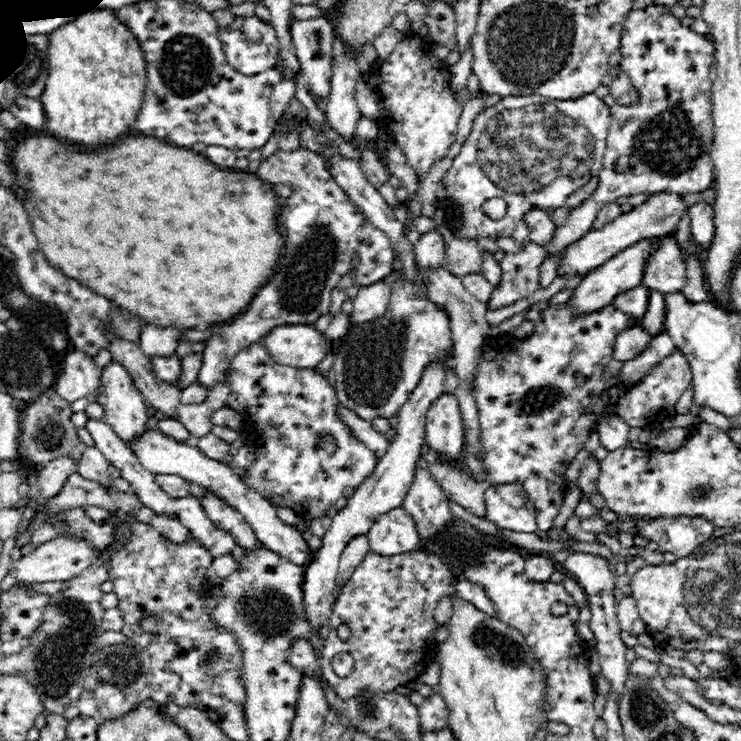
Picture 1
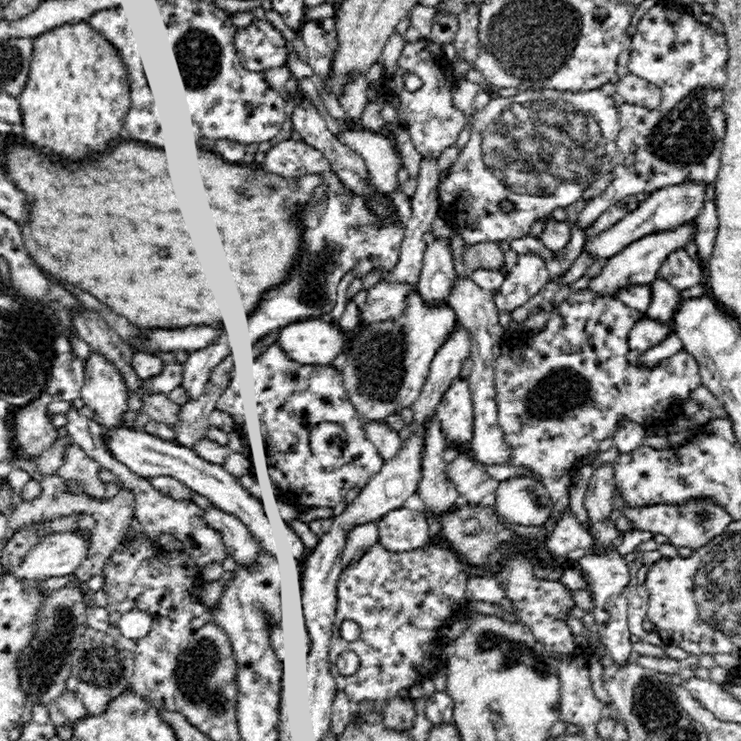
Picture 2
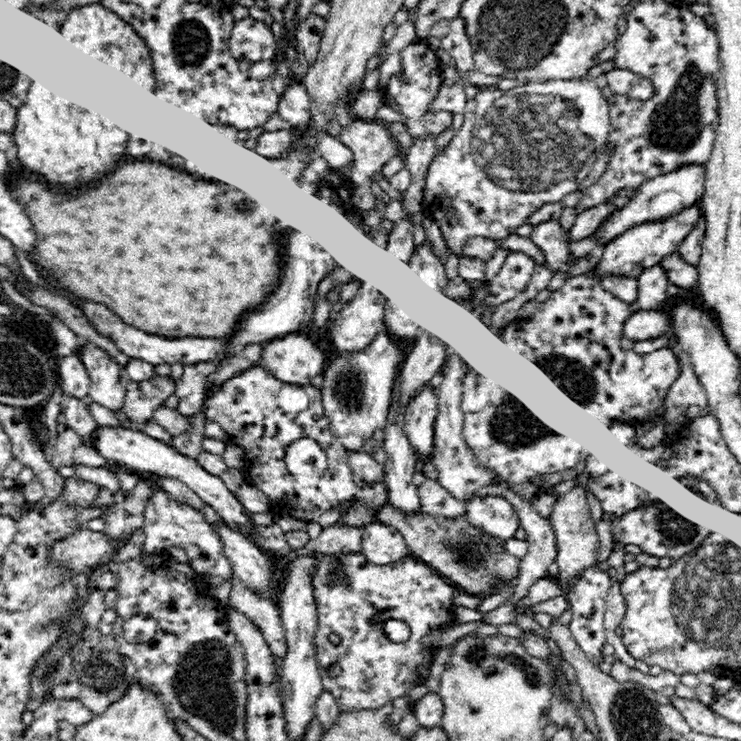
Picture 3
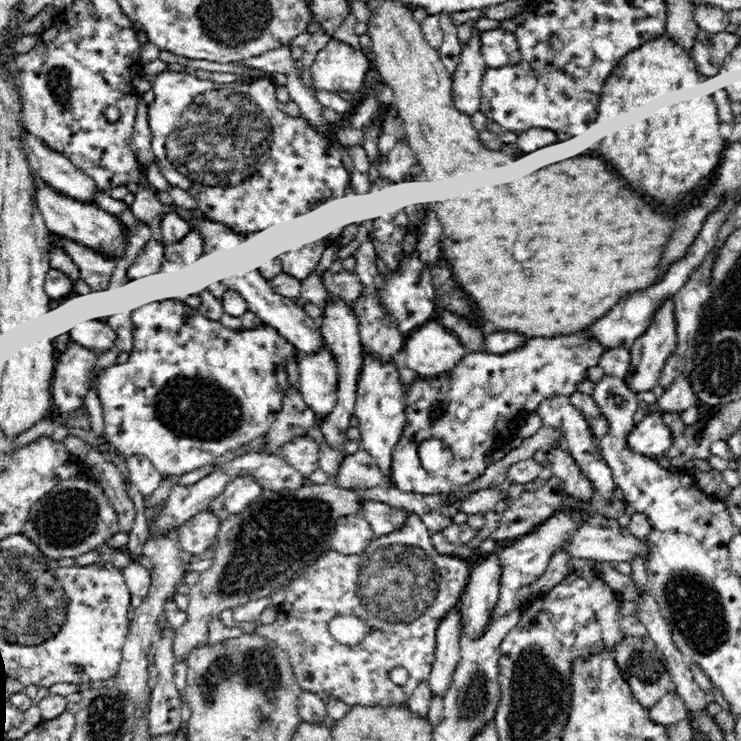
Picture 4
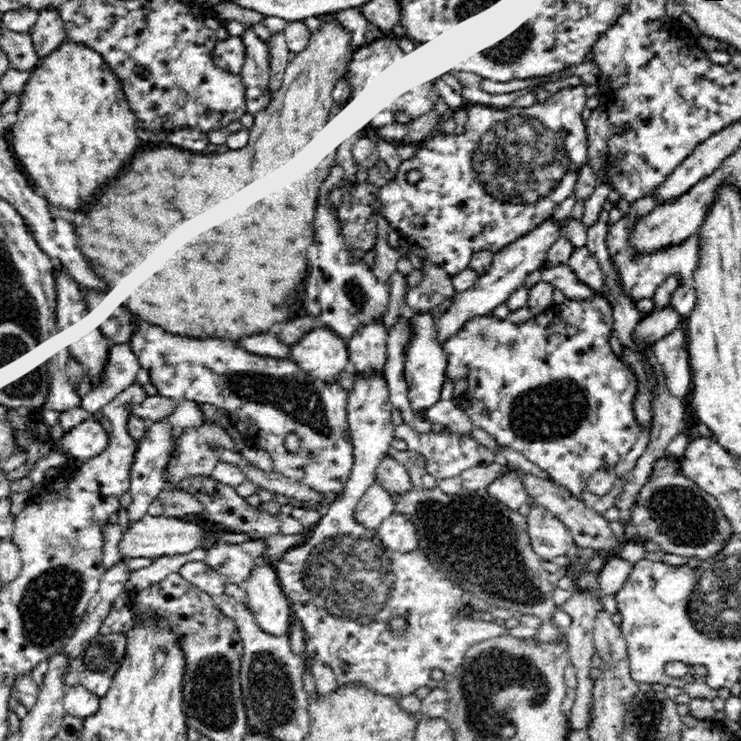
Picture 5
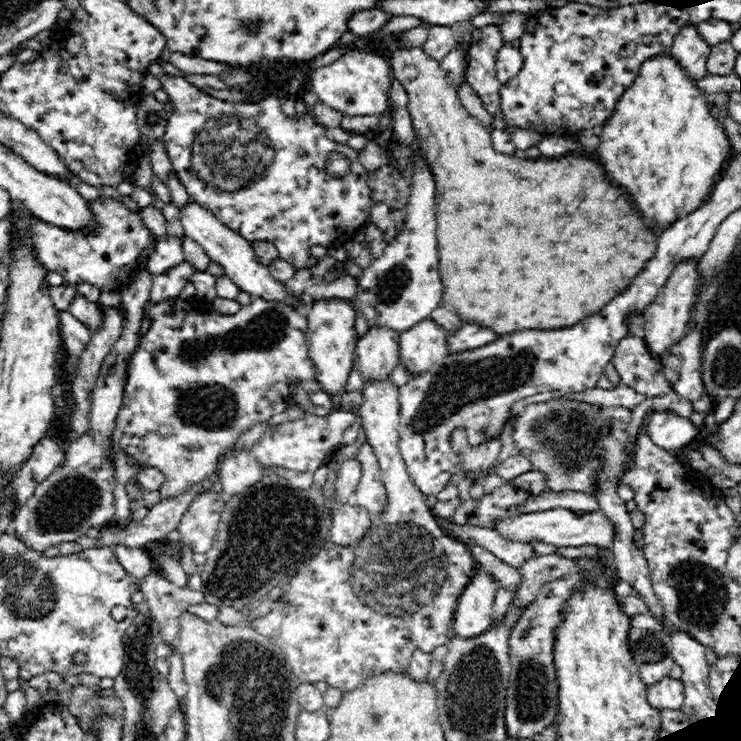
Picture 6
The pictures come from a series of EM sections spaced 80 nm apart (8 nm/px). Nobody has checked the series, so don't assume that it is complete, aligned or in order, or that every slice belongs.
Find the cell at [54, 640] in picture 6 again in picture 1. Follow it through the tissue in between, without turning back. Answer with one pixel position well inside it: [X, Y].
[740, 593]

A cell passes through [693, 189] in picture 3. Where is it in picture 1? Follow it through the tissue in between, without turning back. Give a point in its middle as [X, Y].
[659, 216]

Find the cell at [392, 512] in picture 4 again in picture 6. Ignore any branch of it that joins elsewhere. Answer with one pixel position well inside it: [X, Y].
[370, 494]

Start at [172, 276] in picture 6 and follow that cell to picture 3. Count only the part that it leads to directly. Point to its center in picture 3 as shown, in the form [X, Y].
[550, 238]

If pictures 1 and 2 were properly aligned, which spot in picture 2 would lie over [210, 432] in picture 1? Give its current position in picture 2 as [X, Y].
[204, 433]

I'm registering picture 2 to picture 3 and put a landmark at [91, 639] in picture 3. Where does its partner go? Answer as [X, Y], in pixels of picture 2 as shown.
[84, 632]

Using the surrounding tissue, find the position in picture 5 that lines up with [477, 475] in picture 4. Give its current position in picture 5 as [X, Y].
[275, 472]

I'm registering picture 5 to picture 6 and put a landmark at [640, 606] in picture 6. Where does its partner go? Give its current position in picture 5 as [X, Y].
[105, 612]

